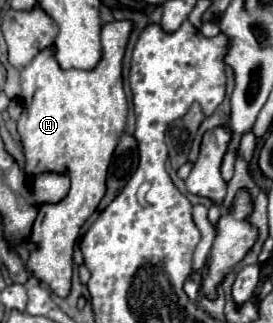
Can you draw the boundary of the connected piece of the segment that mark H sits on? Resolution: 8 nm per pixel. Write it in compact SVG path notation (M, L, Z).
M114 20L102 26L100 40L102 40L102 58L92 70L64 70L56 62L56 48L48 46L38 52L38 56L22 70L22 114L18 118L18 132L22 138L24 154L26 154L26 172L60 172L66 170L72 178L72 188L68 196L58 204L46 204L40 208L38 218L32 228L30 240L24 244L24 248L30 252L26 268L34 272L34 276L50 286L50 290L58 296L68 296L70 292L70 278L72 278L72 254L74 254L74 242L78 238L78 232L82 224L90 218L90 214L96 210L98 202L102 200L106 192L106 172L110 166L112 152L118 144L118 138L122 136L122 130L126 126L126 114L128 114L128 102L122 88L122 58L124 50L130 38L130 32L134 28L132 20Z

